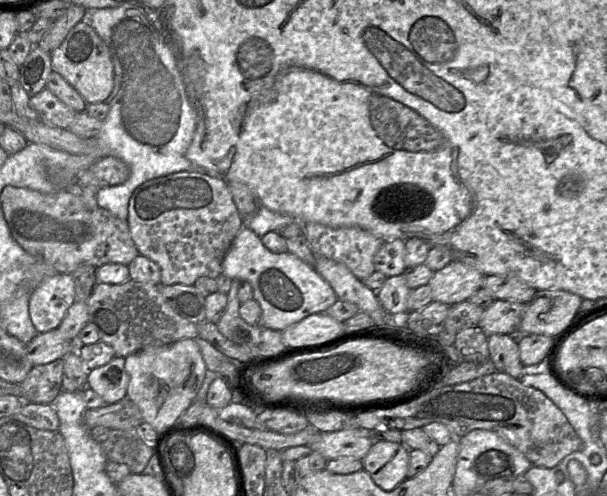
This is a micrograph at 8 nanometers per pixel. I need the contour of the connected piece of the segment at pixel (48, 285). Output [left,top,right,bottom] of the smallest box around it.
[29,273,75,333]

